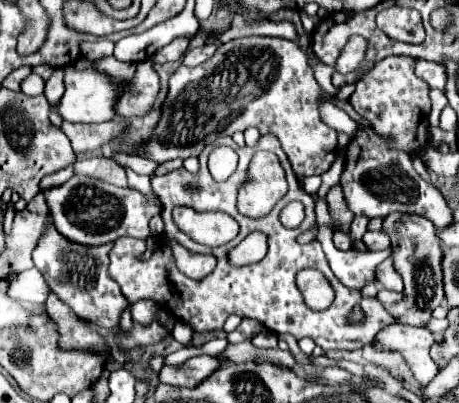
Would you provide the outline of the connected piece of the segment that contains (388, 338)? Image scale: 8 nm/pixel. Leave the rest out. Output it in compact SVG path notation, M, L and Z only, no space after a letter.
M401 323L389 325L377 337L377 345L389 351L399 351L407 365L413 371L419 387L427 387L431 379L437 375L437 367L429 355L429 347L435 343L435 337L429 329L423 327L407 327Z

